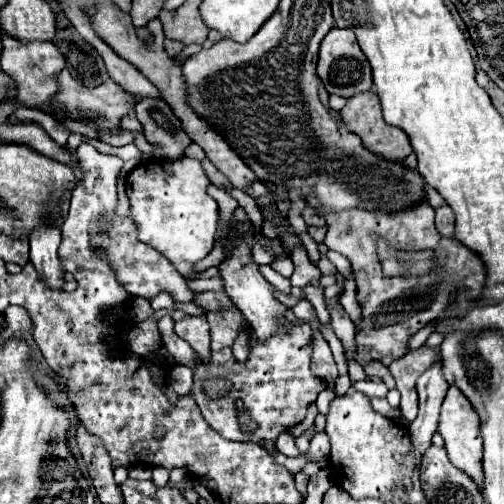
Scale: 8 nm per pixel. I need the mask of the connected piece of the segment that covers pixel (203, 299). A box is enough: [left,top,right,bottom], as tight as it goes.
[195,292,227,312]

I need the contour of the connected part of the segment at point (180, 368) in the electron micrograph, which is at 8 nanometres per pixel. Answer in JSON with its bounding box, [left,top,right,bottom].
[170,365,193,396]

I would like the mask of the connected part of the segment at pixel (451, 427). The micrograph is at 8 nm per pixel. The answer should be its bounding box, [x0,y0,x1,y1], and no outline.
[439,386,483,488]

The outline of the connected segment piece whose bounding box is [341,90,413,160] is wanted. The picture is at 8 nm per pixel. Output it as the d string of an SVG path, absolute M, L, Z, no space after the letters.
M373 90L361 92L361 94L355 96L355 98L353 98L353 96L347 98L347 104L345 104L343 110L341 110L341 118L345 120L345 124L349 126L349 130L355 132L371 152L375 152L375 154L379 154L379 156L383 156L383 158L387 158L387 160L403 160L403 158L405 158L407 154L411 154L411 150L413 150L409 136L405 136L405 132L403 132L401 128L389 126L389 124L383 120L379 96L377 96Z

